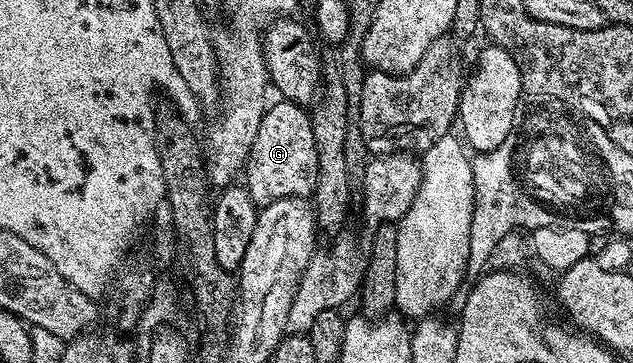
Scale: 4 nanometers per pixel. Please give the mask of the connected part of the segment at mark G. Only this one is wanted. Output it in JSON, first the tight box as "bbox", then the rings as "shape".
{"bbox":[244,100,317,208],"shape":[[[278,100],[278,103],[267,109],[260,120],[260,132],[256,132],[256,144],[252,144],[252,152],[244,167],[244,185],[252,196],[254,205],[261,208],[271,206],[276,200],[285,198],[309,199],[317,184],[317,144],[313,138],[311,115],[303,107],[294,102]]]}

